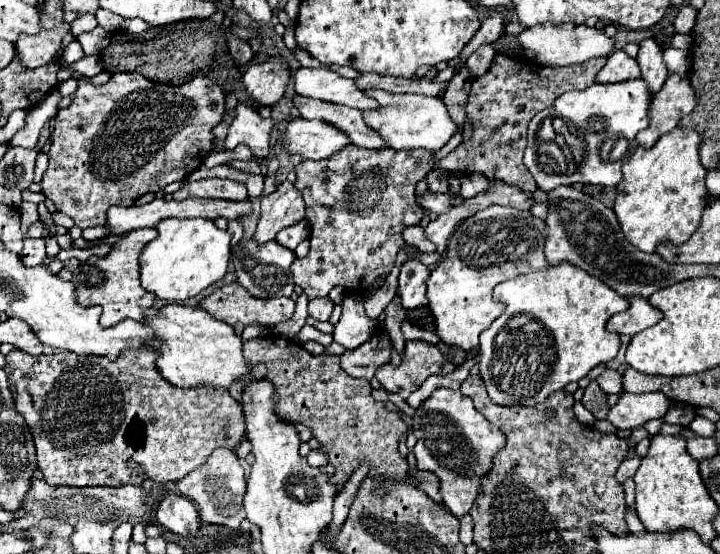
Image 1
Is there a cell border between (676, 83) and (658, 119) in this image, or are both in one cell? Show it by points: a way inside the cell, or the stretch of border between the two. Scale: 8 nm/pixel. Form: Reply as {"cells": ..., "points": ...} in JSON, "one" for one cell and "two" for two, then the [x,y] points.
{"cells":"one","points":[[672,102]]}

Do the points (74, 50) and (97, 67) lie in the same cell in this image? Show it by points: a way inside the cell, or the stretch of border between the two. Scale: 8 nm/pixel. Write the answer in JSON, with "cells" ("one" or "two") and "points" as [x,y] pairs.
{"cells":"two","points":[[62,62],[74,63],[81,60],[84,56],[86,56]]}

